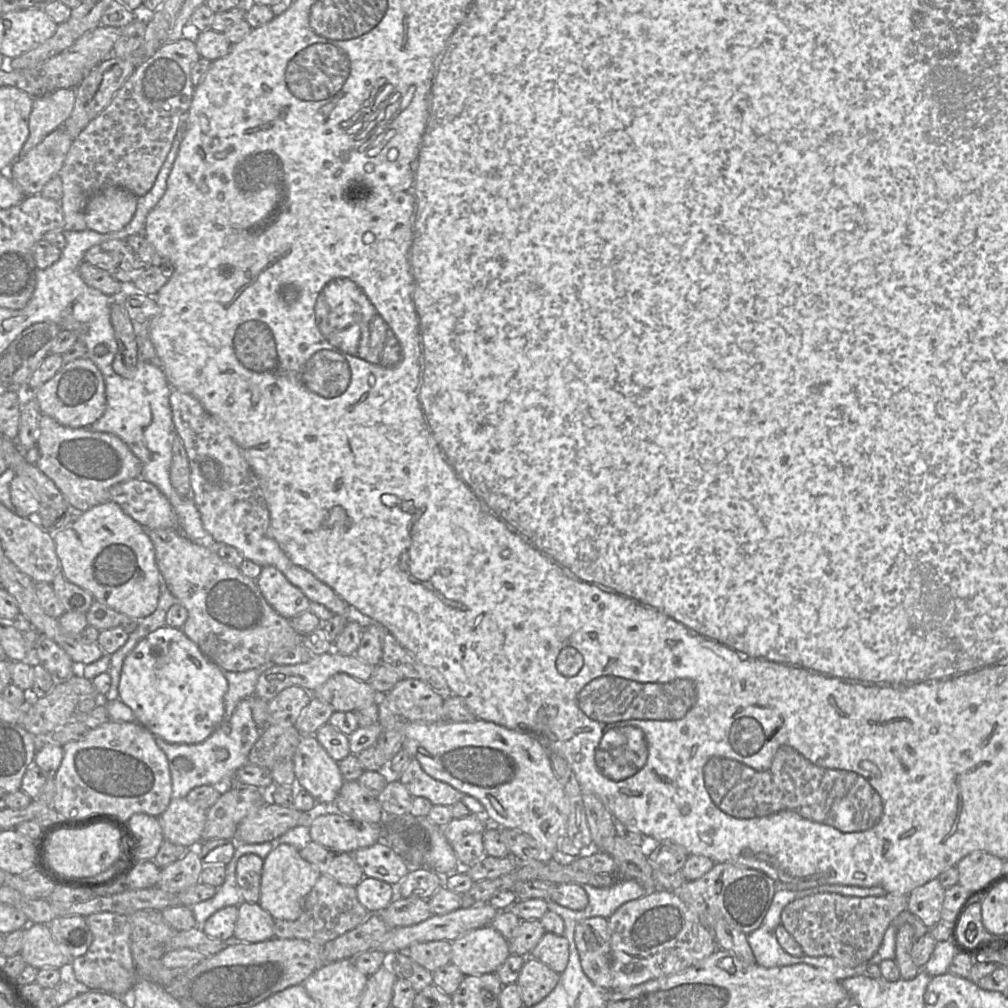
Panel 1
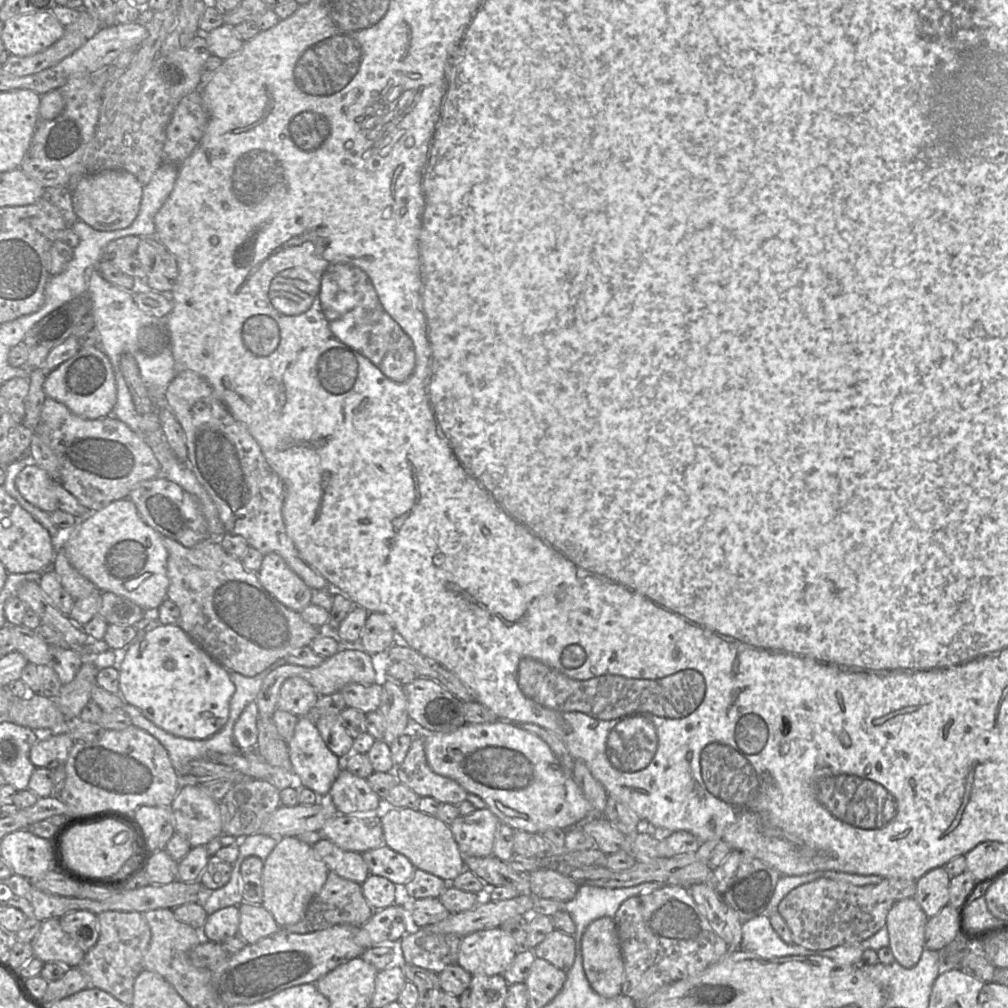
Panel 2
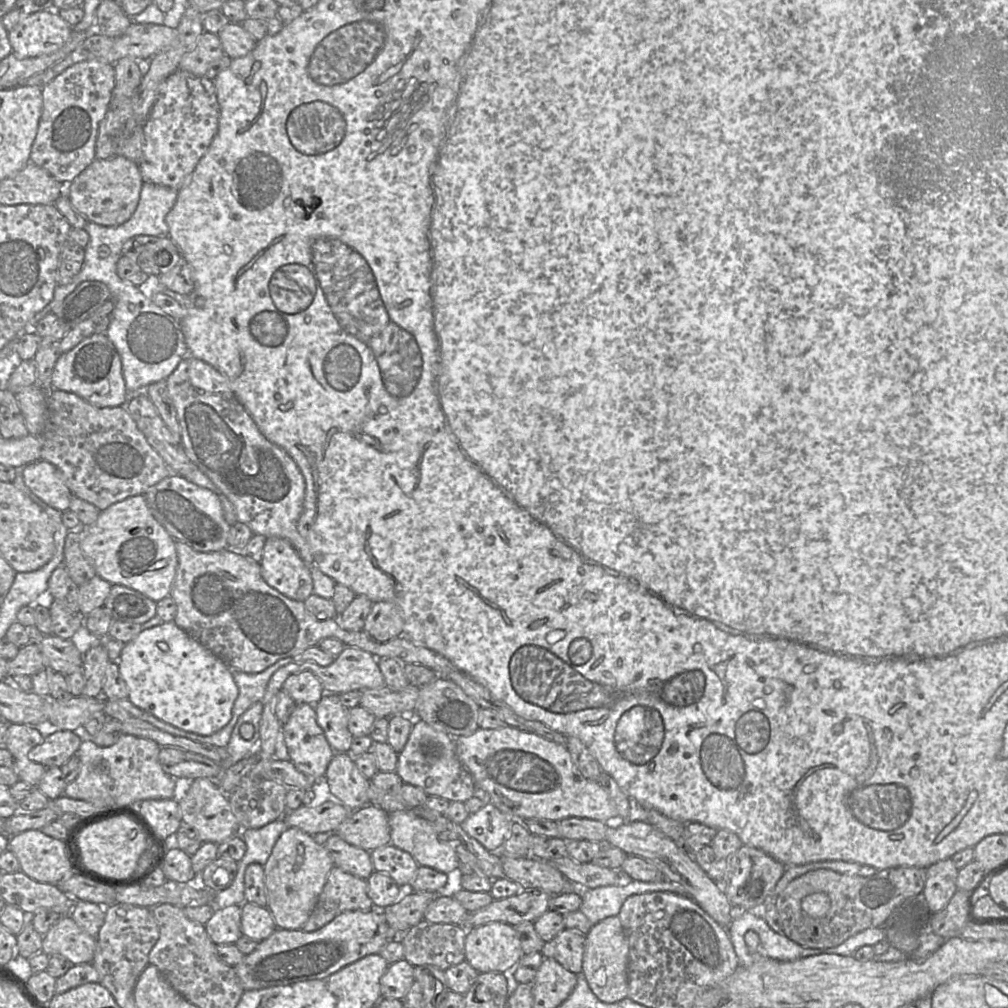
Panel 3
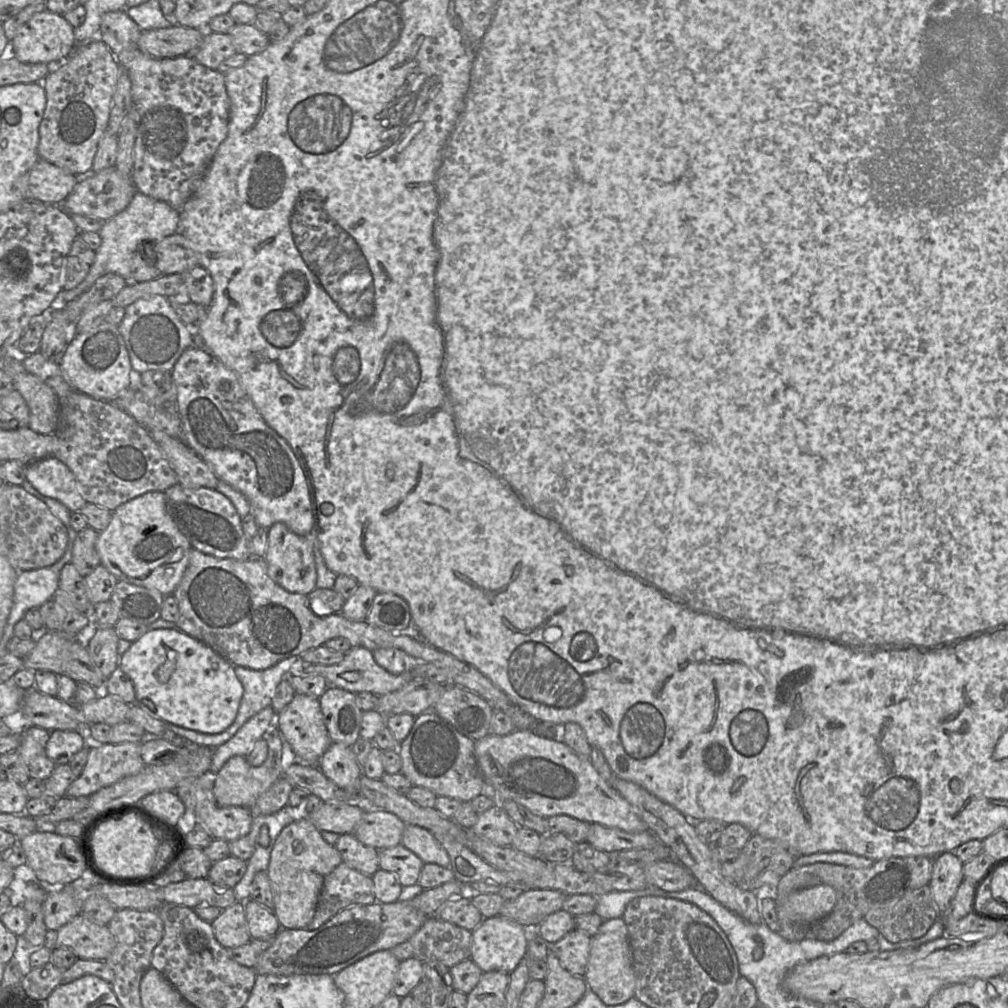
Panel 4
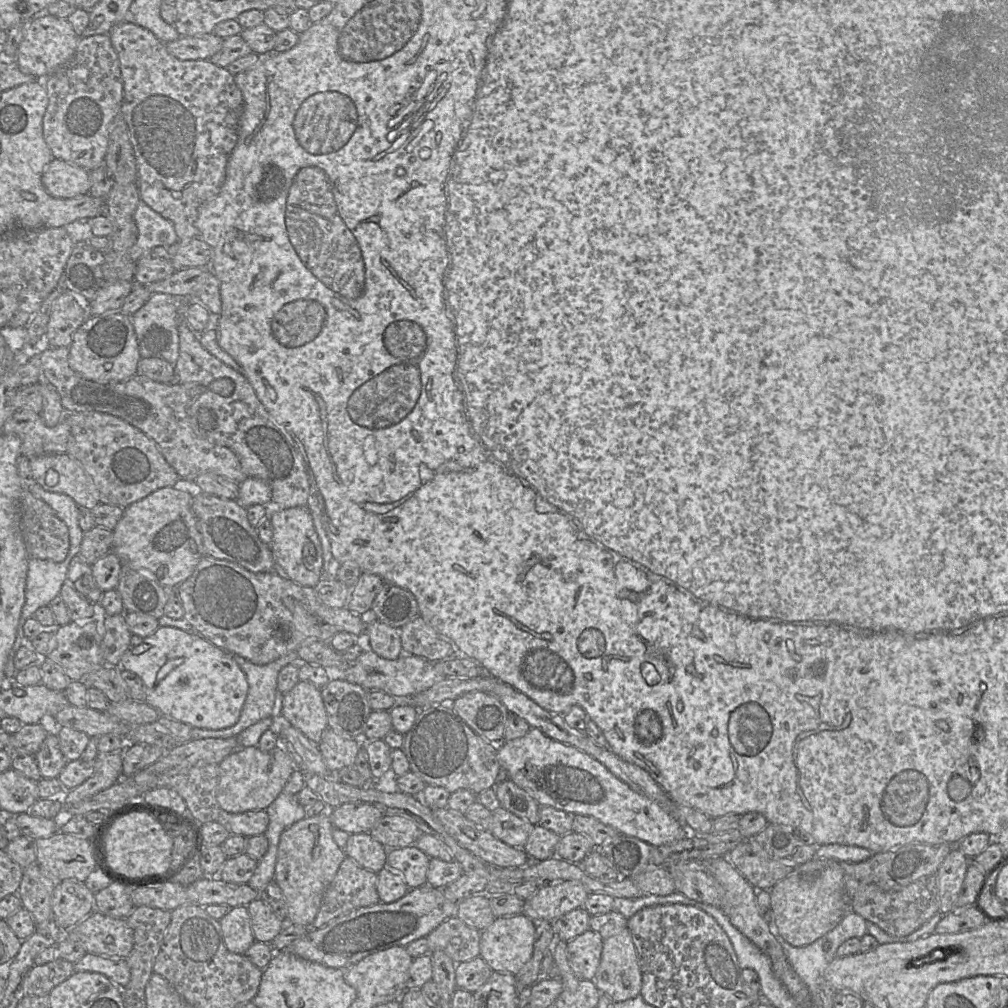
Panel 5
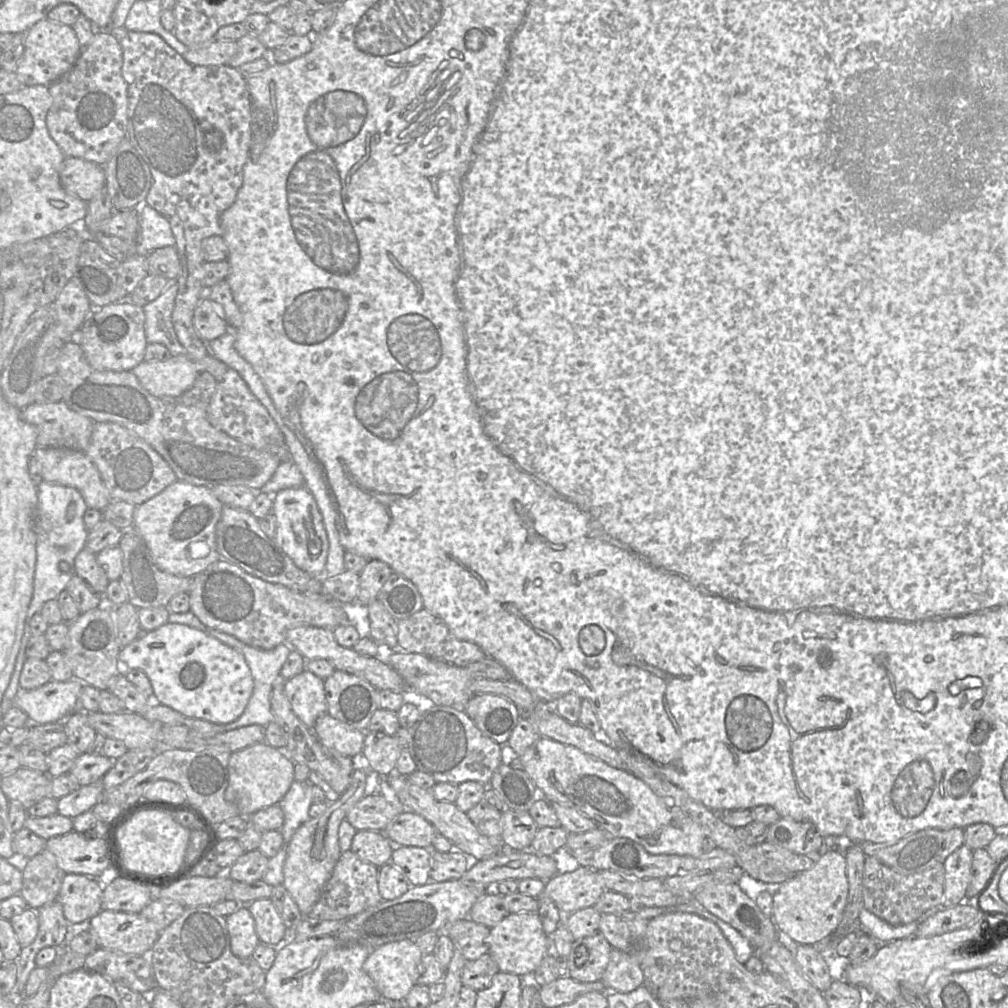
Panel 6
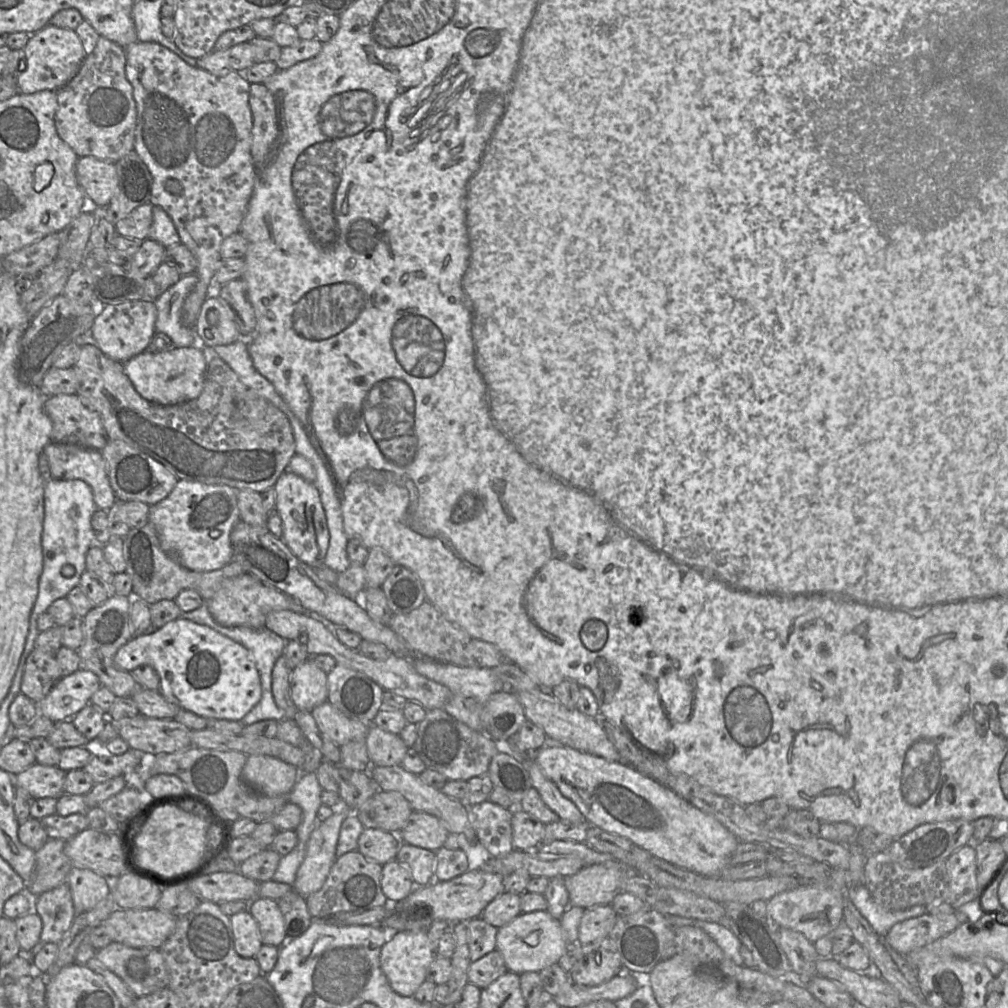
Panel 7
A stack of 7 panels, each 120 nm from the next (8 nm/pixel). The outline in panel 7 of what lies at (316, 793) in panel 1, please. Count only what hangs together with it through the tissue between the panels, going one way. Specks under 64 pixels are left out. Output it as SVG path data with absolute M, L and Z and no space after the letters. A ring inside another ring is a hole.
M312 657L307 658L292 670L290 675L290 695L295 707L301 711L311 712L316 706L327 701L327 673L314 662Z

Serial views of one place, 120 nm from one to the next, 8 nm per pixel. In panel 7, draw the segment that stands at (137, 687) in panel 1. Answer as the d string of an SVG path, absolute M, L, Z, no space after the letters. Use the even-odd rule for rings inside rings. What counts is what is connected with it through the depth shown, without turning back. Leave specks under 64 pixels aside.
M178 618L150 635L131 639L116 652L115 664L128 672L141 665L153 667L159 675L159 692L169 702L206 719L240 721L261 699L260 675L250 652L238 642L220 634L211 627Z

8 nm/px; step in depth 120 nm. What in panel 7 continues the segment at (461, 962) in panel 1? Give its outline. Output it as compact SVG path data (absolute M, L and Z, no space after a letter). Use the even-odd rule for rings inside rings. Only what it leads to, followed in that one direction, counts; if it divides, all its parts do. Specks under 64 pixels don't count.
M547 910L521 913L497 931L496 949L502 954L508 971L518 975L524 972L539 973L553 964L558 964L568 948L560 919L554 918Z

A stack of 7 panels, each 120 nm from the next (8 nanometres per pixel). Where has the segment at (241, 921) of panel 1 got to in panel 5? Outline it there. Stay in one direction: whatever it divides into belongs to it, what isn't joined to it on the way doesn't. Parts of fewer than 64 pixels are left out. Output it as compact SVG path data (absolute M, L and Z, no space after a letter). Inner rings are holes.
M260 898L251 901L247 909L251 917L254 938L258 942L271 943L287 924Z

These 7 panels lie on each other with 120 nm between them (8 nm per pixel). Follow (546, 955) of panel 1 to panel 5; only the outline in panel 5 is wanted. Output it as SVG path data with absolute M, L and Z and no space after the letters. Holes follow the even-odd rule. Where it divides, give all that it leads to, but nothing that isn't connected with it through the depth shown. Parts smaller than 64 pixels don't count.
M589 929L567 942L567 960L574 975L583 980L593 980L600 964L603 939Z

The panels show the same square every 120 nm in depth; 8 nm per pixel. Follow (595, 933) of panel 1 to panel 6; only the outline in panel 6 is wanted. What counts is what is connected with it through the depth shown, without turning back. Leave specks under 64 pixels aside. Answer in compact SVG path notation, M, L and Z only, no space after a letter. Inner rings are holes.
M613 949L603 974L602 982L607 992L629 993L644 984L639 962L628 954Z

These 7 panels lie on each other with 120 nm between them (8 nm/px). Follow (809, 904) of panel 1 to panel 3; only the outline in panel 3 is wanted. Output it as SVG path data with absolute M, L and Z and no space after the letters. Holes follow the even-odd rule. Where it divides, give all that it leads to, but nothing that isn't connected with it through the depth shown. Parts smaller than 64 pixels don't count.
M898 866L878 870L870 876L843 874L825 868L806 872L793 879L775 900L782 933L803 947L826 949L839 946L868 928L883 927L896 907L923 891L926 869ZM816 892L825 893L831 902L830 909L822 917L811 917L801 908L801 900Z

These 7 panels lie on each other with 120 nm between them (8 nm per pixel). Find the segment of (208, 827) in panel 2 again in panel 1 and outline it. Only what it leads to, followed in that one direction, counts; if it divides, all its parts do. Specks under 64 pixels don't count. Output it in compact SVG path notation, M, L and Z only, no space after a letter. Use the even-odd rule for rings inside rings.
M186 798L172 799L158 817L164 839L186 848L197 848L202 842L206 811L191 804Z

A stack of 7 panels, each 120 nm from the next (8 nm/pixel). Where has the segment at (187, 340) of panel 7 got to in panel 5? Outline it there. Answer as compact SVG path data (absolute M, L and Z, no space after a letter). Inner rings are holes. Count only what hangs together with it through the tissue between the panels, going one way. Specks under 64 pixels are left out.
M154 293L132 315L141 358L158 357L174 365L179 357L178 298Z

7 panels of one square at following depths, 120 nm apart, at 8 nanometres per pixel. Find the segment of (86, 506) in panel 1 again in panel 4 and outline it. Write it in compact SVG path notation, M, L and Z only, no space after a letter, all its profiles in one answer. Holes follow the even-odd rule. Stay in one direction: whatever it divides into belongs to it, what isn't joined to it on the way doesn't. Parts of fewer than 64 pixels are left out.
M73 390L67 396L60 398L59 424L54 433L57 436L57 450L53 451L53 456L71 470L80 495L88 503L112 512L133 498L150 491L164 492L179 483L175 471L150 432L111 401L95 399Z

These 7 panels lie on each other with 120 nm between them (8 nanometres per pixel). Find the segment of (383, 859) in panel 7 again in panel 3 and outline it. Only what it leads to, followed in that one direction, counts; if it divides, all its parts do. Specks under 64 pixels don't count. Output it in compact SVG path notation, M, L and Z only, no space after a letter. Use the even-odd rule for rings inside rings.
M332 833L323 846L335 867L364 880L374 872L370 852L345 842L336 833Z

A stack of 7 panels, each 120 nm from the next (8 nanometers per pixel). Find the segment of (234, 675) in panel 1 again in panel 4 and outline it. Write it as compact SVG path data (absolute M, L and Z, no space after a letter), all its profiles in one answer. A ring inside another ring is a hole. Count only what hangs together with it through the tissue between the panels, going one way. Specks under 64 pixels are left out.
M291 656L277 664L264 669L254 670L242 666L234 666L237 678L243 685L243 696L234 724L222 737L235 735L236 732L262 709L272 704L276 688L280 681L288 675L299 656Z

